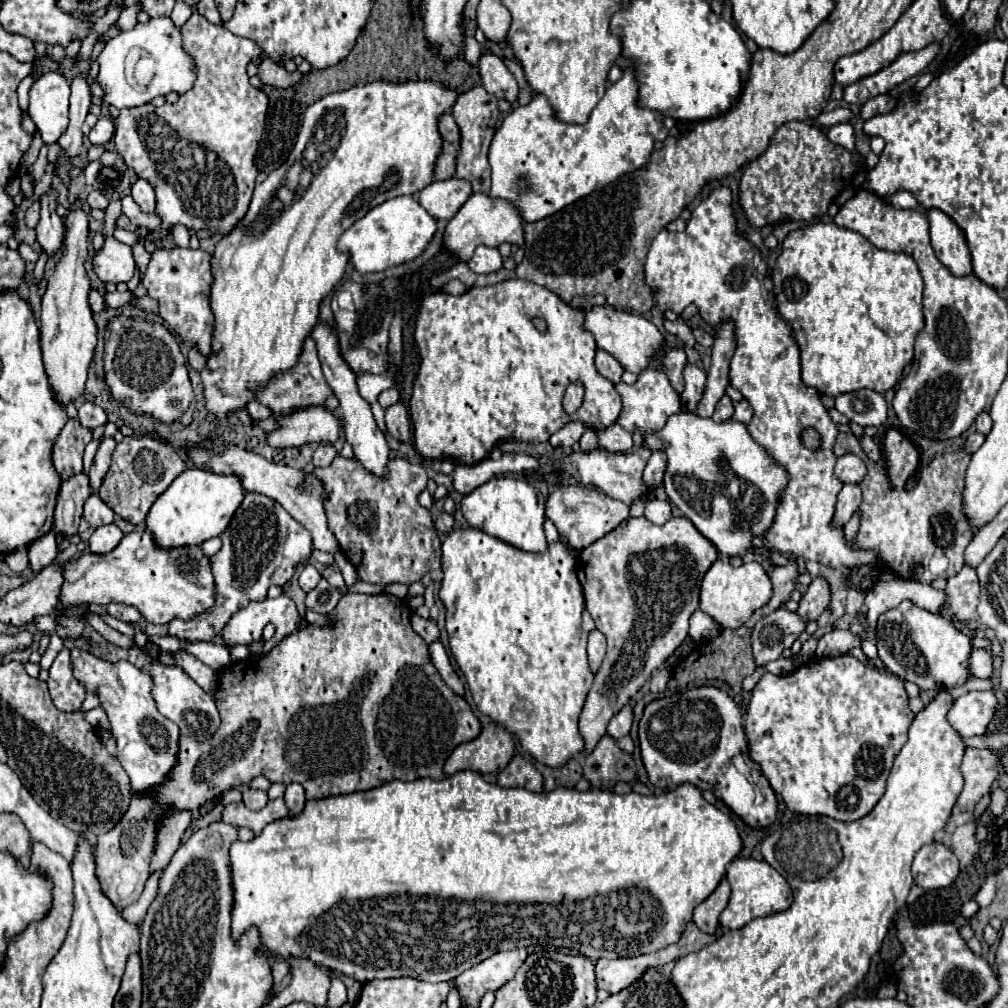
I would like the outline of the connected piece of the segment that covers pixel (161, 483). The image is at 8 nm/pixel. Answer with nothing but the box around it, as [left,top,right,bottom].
[100,436,186,524]

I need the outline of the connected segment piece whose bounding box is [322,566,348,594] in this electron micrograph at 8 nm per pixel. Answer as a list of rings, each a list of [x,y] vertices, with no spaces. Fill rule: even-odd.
[[[328,566],[322,576],[324,576],[334,588],[338,588],[342,594],[348,592],[348,586],[346,586],[346,582],[344,582],[344,578],[342,578],[342,572],[340,572],[336,566]]]

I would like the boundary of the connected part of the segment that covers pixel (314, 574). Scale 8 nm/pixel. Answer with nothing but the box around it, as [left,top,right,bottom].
[298,564,320,592]

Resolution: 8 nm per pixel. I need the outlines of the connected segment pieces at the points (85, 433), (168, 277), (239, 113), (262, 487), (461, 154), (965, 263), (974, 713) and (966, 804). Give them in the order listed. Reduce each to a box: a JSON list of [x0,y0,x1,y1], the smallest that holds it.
[[52,418,92,482],[146,246,212,356],[114,12,268,242],[188,446,340,554],[452,84,498,192],[926,210,972,276],[946,692,996,736],[958,748,998,812]]

